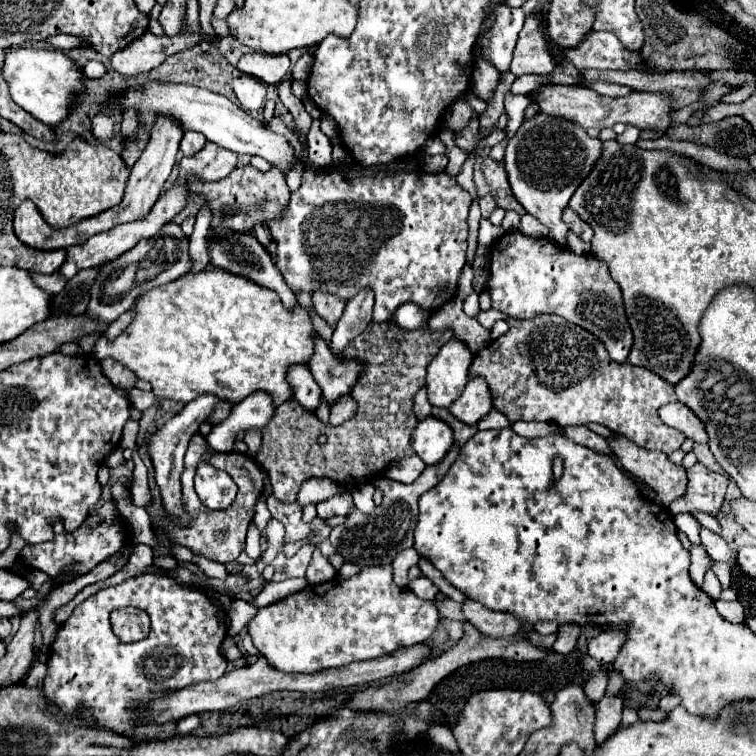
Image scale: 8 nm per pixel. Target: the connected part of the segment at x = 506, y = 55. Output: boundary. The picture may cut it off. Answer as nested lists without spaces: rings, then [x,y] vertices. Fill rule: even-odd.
[[[497,6],[494,11],[495,22],[493,26],[483,34],[491,36],[487,42],[487,56],[489,60],[501,70],[509,72],[513,50],[517,44],[517,36],[521,32],[521,26],[525,24],[525,14],[521,8],[509,8],[509,6]]]

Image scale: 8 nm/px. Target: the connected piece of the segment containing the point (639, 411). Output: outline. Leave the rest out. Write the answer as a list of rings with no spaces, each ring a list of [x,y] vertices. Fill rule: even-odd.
[[[539,314],[531,320],[507,318],[505,322],[509,324],[509,330],[473,358],[471,372],[481,374],[487,380],[493,396],[493,406],[503,412],[511,424],[517,420],[545,420],[559,426],[599,422],[611,432],[623,434],[641,448],[661,450],[665,454],[681,448],[685,436],[679,430],[665,426],[657,416],[659,406],[677,402],[673,386],[669,386],[669,382],[665,382],[661,376],[653,374],[651,370],[637,368],[629,362],[613,362],[597,336],[581,330],[581,326],[565,322],[565,318],[557,314]]]

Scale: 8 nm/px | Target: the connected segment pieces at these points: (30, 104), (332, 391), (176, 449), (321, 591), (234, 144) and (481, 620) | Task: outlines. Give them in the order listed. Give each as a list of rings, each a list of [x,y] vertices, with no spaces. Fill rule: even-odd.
[[[35,48],[5,50],[3,78],[9,86],[13,102],[17,102],[25,112],[29,112],[47,126],[55,126],[67,116],[71,108],[71,94],[81,88],[77,64],[57,50],[35,50]]]
[[[315,334],[313,336],[315,352],[309,360],[311,374],[315,382],[321,386],[325,398],[329,404],[333,404],[341,394],[349,394],[353,388],[353,382],[357,382],[357,376],[361,376],[361,370],[365,370],[365,364],[359,360],[337,360],[331,356],[331,350],[327,348],[325,340]]]
[[[213,394],[199,396],[193,402],[189,402],[179,414],[175,414],[161,430],[157,430],[149,438],[149,452],[151,452],[151,460],[153,460],[153,466],[155,466],[155,480],[157,480],[159,488],[161,488],[163,506],[183,526],[189,522],[187,516],[181,510],[181,484],[179,484],[179,476],[183,472],[183,456],[185,456],[185,450],[187,450],[187,444],[189,444],[191,436],[199,430],[199,424],[203,424],[209,418],[209,414],[213,412],[213,408],[217,404],[221,404],[221,402],[225,402],[225,400],[217,398]]]
[[[373,566],[351,578],[307,586],[281,602],[259,608],[247,632],[271,666],[283,672],[317,672],[425,642],[435,628],[435,604],[417,598],[409,588],[399,588],[391,578],[391,566]]]
[[[147,82],[145,86],[127,88],[115,94],[109,94],[105,100],[105,110],[109,112],[127,112],[135,110],[137,114],[153,114],[153,116],[169,116],[175,118],[183,130],[195,130],[201,132],[209,142],[215,142],[219,146],[225,146],[237,154],[257,154],[283,170],[285,174],[291,170],[299,158],[293,156],[293,150],[285,136],[277,136],[269,132],[261,122],[251,118],[247,112],[243,112],[237,104],[233,104],[229,98],[191,86],[191,84],[175,84],[175,82]]]
[[[471,600],[463,604],[463,616],[483,636],[489,636],[489,638],[513,638],[515,634],[519,634],[519,628],[521,628],[515,616],[505,612],[493,612],[483,604],[471,602]]]

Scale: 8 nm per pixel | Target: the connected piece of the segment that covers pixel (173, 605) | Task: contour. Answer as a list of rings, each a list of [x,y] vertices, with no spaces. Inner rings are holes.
[[[141,574],[89,596],[61,624],[47,662],[45,694],[67,714],[83,704],[87,708],[85,718],[93,718],[103,728],[123,734],[135,728],[135,716],[129,714],[133,702],[155,700],[161,692],[223,676],[227,660],[219,646],[225,634],[225,612],[213,606],[205,594],[181,588],[159,574]],[[123,606],[147,610],[151,632],[145,640],[123,644],[113,634],[109,612]]]

